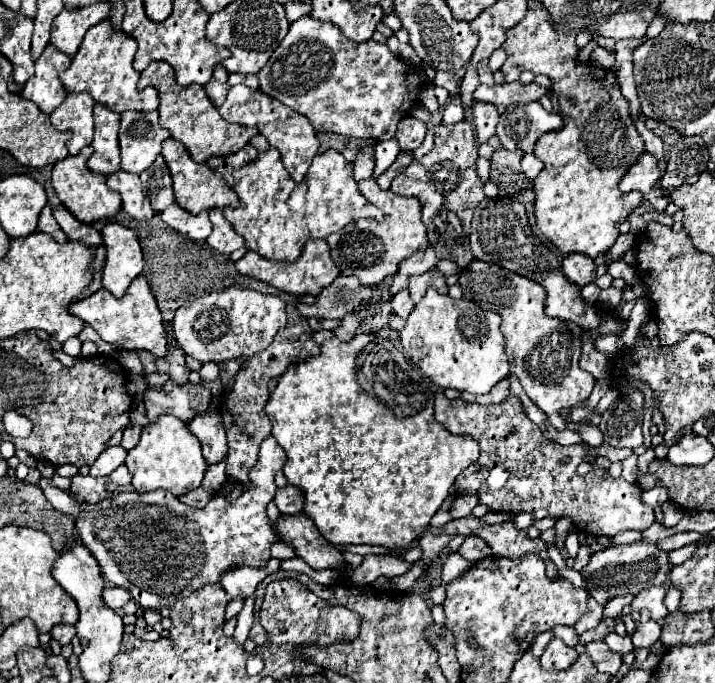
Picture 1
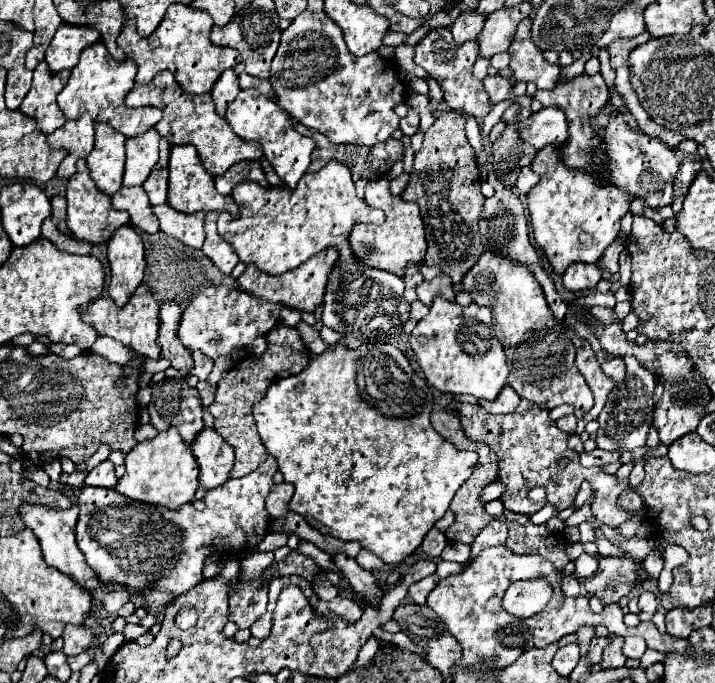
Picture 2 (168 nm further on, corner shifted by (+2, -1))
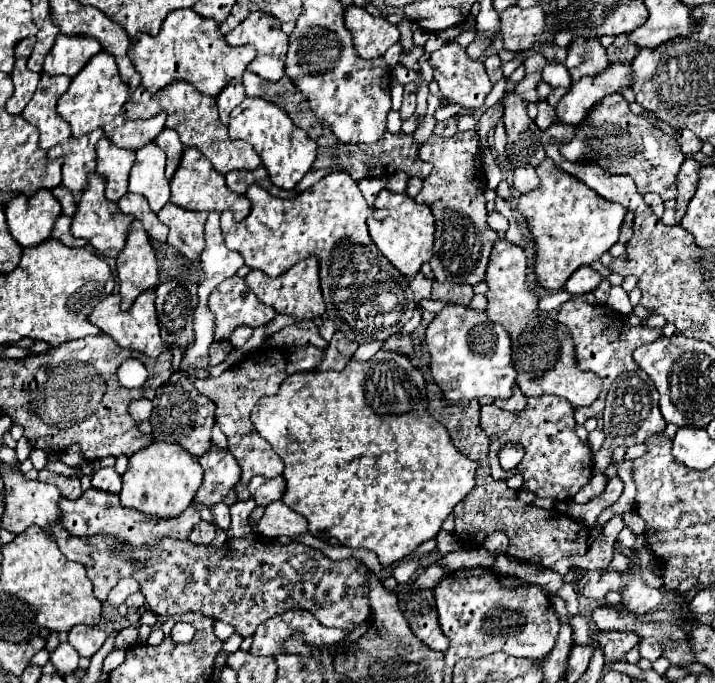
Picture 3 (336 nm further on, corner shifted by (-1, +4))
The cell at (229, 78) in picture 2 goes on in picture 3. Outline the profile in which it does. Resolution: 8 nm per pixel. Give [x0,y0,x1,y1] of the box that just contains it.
[216,79,244,125]

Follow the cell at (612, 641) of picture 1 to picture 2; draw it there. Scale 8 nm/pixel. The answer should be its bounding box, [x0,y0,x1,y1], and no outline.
[623,638,647,658]

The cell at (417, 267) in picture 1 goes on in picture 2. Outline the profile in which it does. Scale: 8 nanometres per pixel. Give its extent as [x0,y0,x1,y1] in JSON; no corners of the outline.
[403,264,423,302]

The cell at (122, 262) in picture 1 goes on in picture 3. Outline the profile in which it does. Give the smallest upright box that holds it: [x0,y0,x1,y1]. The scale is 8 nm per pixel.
[118,221,158,311]

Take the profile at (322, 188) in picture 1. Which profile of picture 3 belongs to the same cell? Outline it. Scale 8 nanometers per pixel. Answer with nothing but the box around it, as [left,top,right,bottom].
[220,171,416,343]

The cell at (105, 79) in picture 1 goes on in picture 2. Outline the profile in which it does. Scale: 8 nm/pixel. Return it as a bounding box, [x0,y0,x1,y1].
[57,42,161,138]

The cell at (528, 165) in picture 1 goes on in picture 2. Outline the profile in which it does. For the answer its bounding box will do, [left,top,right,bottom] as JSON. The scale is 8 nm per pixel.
[515,166,539,194]

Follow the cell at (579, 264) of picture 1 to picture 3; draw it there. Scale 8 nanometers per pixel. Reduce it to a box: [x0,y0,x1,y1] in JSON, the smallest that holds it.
[566,265,602,295]

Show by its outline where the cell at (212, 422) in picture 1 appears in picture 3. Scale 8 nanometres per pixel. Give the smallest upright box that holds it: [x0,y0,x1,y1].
[196,443,242,507]

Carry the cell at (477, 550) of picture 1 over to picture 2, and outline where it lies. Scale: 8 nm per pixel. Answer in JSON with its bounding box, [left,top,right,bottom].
[471,520,507,558]

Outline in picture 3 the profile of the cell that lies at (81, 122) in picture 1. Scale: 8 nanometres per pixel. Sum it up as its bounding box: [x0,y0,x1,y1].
[48,127,104,191]

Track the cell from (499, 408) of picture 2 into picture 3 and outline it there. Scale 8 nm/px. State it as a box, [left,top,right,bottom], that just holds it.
[494,387,526,411]

